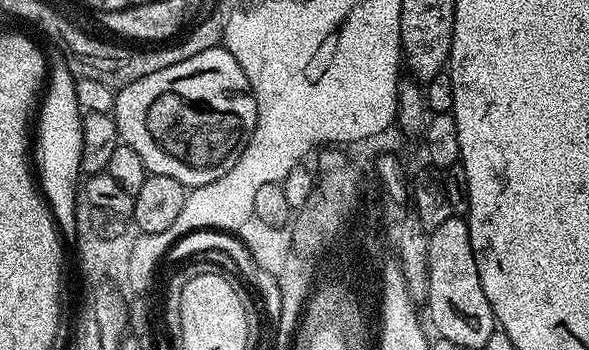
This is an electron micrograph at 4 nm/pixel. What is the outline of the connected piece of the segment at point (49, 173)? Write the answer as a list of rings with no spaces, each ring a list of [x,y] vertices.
[[[53,55],[48,67],[42,102],[38,107],[40,124],[37,127],[35,124],[34,127],[34,167],[38,172],[38,186],[48,206],[52,208],[52,217],[56,220],[61,236],[72,237],[76,233],[75,197],[82,179],[82,112],[78,105],[75,75],[66,65],[64,55]]]

